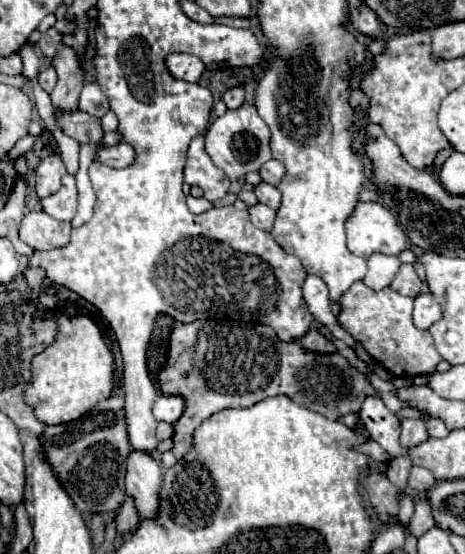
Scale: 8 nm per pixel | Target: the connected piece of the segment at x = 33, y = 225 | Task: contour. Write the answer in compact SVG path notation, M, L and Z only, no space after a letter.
M31 211L21 221L19 237L33 249L49 251L59 249L69 243L71 235L71 223L57 221L45 211Z

